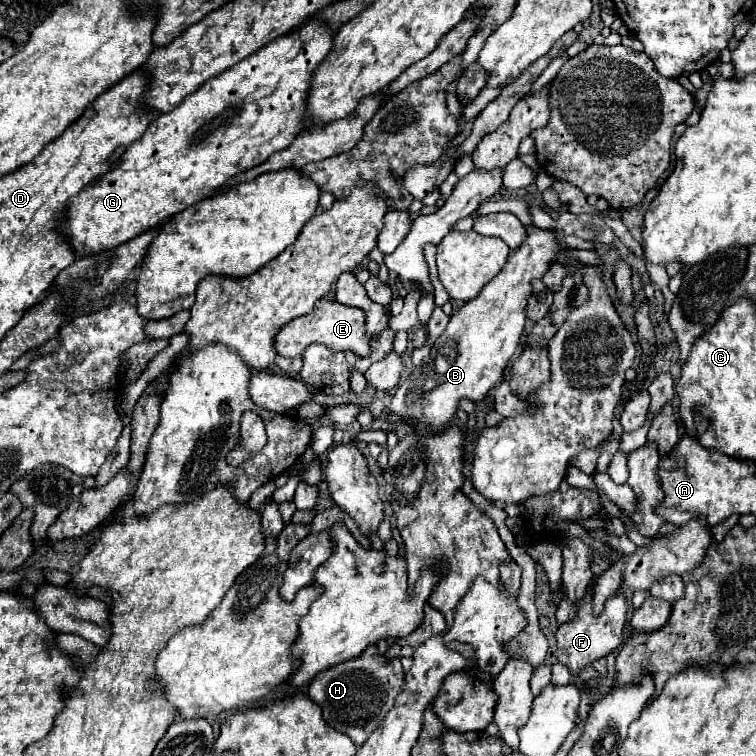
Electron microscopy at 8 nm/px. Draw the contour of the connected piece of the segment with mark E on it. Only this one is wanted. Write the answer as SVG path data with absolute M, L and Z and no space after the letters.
M321 298L313 314L297 318L297 322L289 322L289 326L285 326L281 334L277 334L277 352L287 358L303 356L309 344L323 344L329 350L341 350L341 352L351 350L359 358L367 358L371 354L371 334L367 334L365 330L365 312L357 306L345 306L335 300Z

